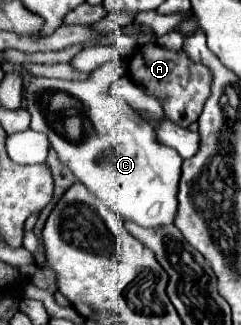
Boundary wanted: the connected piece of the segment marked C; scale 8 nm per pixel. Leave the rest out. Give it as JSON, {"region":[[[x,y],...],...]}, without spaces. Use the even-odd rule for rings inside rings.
{"region":[[[111,61],[95,69],[85,81],[31,77],[25,85],[27,111],[31,113],[31,129],[41,131],[49,137],[49,143],[55,149],[59,161],[73,171],[73,175],[89,189],[93,197],[97,197],[111,211],[139,227],[159,229],[175,221],[177,185],[181,177],[183,159],[177,151],[163,147],[155,139],[151,127],[147,127],[143,119],[137,119],[135,111],[131,111],[131,107],[123,99],[109,93],[109,85],[111,81],[115,81],[117,75],[121,75],[121,65],[117,61]]]}

